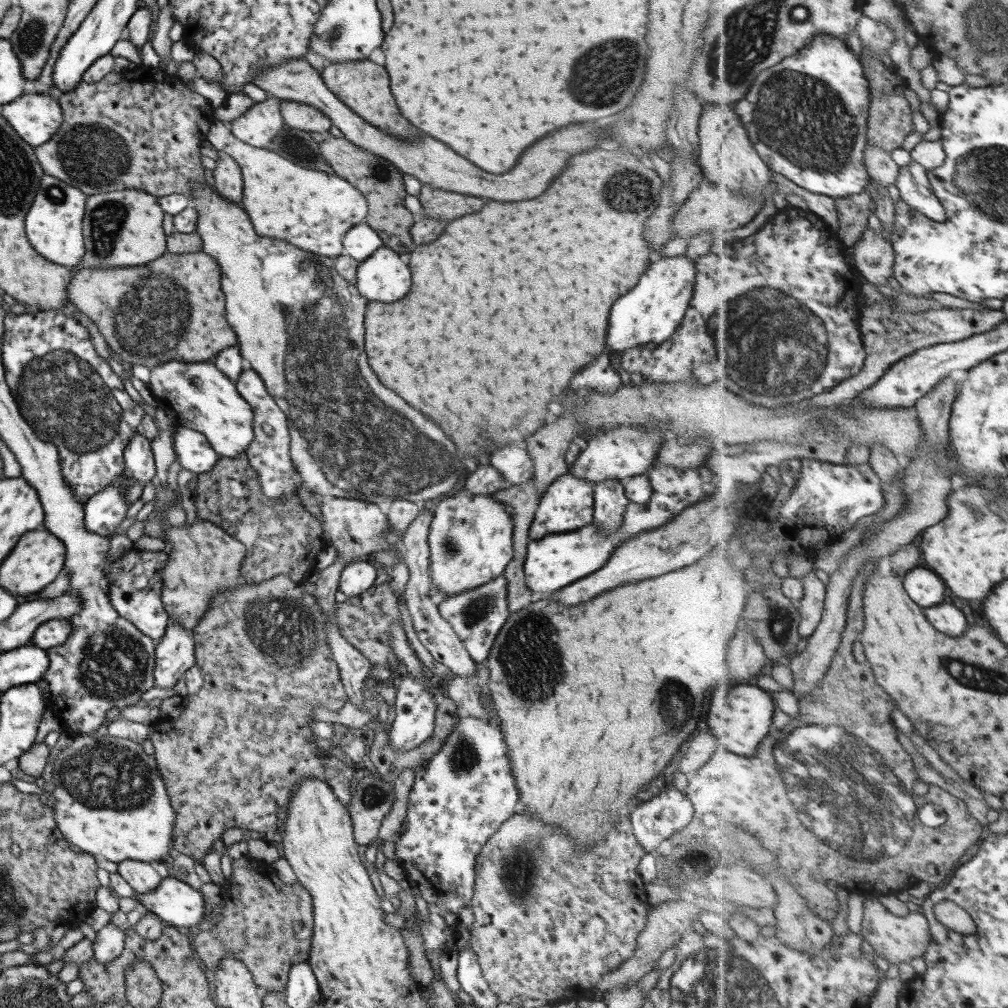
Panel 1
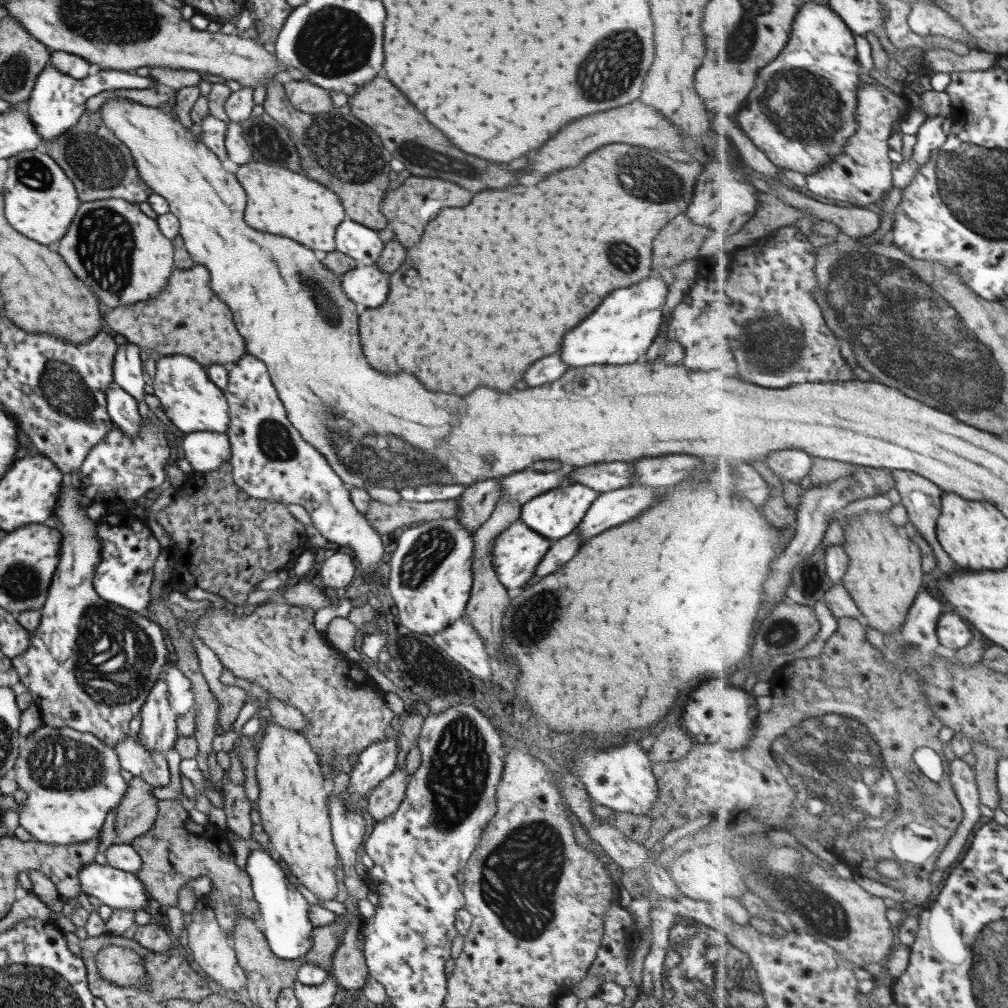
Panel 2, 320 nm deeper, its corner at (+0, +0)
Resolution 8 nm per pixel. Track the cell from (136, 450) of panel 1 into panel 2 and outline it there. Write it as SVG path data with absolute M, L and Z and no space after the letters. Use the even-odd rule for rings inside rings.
M114 381L109 384L106 400L112 424L116 424L126 436L140 436L142 417L138 412L137 400Z

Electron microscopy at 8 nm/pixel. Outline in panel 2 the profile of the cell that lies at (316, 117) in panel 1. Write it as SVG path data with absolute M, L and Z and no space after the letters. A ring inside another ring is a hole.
M285 79L283 81L289 101L305 113L325 113L331 111L334 106L329 91L310 81Z

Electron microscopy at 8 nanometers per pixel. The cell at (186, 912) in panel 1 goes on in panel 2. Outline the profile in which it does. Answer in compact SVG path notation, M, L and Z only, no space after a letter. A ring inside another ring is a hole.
M92 862L82 866L79 879L84 895L97 898L113 910L137 912L150 905L150 893L134 873Z

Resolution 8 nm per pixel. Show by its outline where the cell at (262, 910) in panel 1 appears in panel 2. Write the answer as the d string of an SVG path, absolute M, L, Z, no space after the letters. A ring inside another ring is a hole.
M177 799L158 800L157 802L158 814L155 818L154 824L150 830L144 834L137 836L131 845L134 850L141 856L142 866L136 873L137 877L142 881L143 886L146 887L152 899L158 900L160 905L173 906L176 905L179 893L183 886L187 886L188 882L198 878L198 876L208 876L210 878L212 887L212 898L224 902L224 910L228 912L224 918L225 923L222 923L223 933L232 940L234 936L234 926L236 926L236 917L246 916L250 918L254 924L259 924L260 909L258 903L254 900L254 893L250 882L250 875L234 863L234 854L232 846L229 844L227 830L218 828L205 828L202 824L197 824L192 821L188 815L188 811L182 807L180 801Z

